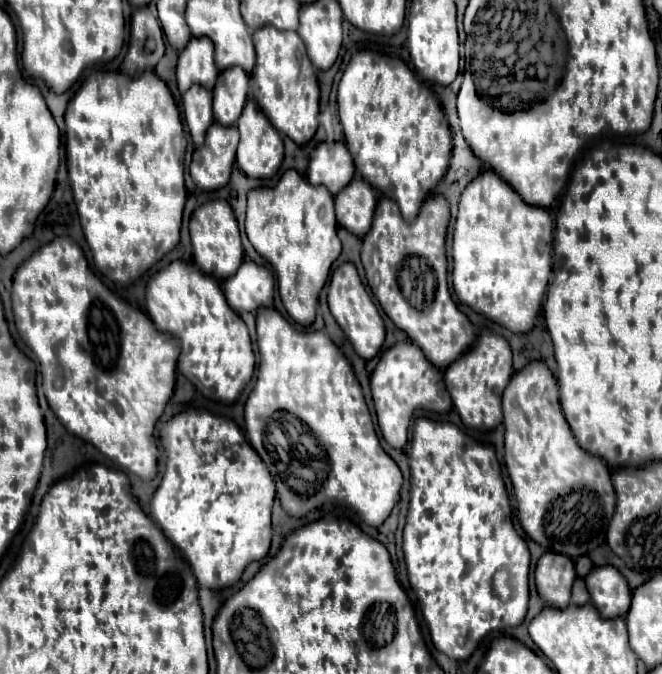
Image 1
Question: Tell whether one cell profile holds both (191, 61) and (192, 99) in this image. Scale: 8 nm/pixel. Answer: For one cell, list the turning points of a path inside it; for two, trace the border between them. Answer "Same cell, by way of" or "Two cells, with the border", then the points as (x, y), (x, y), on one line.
Two cells, with the border (182, 93), (185, 93), (193, 84), (200, 84), (201, 86), (203, 86), (203, 88), (212, 91)

